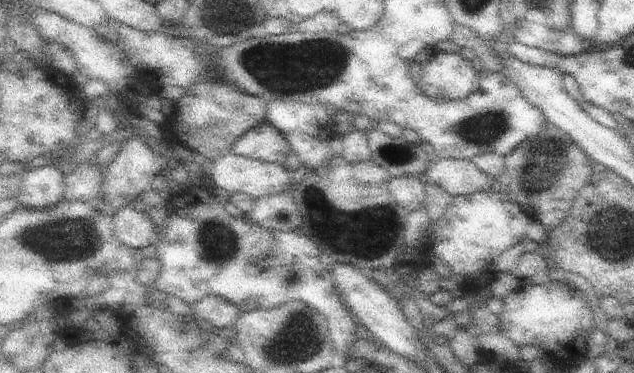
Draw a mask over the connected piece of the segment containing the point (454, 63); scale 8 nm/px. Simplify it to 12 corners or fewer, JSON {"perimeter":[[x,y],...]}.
{"perimeter":[[439,52],[416,67],[431,100],[465,100],[479,72],[459,53]]}

